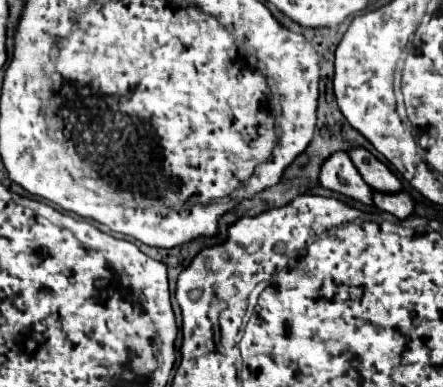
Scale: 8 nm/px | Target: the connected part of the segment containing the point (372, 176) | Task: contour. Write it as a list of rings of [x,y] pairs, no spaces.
[[[355,148],[351,152],[351,160],[353,160],[355,168],[359,170],[359,174],[363,176],[363,180],[373,190],[385,190],[385,194],[403,190],[403,184],[399,182],[399,178],[389,168],[385,168],[385,164],[381,164],[373,154],[369,154],[367,150]]]

